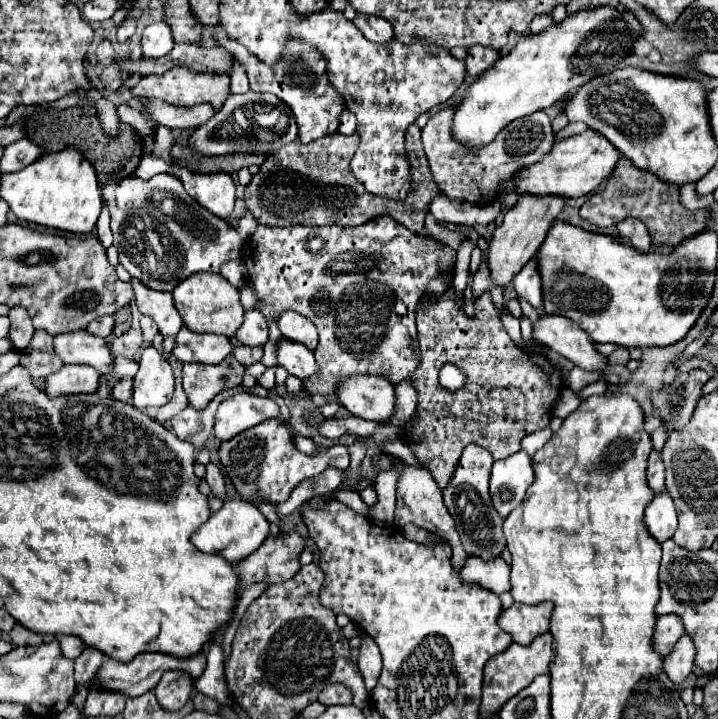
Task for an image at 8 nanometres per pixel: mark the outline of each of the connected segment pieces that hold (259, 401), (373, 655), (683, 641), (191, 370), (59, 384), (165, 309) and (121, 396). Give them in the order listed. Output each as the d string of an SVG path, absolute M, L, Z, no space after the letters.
M240 392L226 398L216 410L214 434L218 440L232 436L260 424L268 418L278 418L278 404L272 398L260 398L252 392Z
M362 634L362 656L358 660L358 668L364 676L364 684L370 692L376 686L376 680L378 680L380 670L382 670L382 658L380 658L378 646L374 644L372 636Z
M682 636L674 650L664 658L664 672L670 676L674 684L680 684L686 680L686 676L694 668L694 640L690 636Z
M234 356L224 358L216 366L200 364L200 362L186 362L182 366L182 384L188 396L188 402L202 410L206 404L224 388L240 386L244 378L244 366L234 360Z
M64 364L62 372L46 378L46 394L62 396L62 394L90 394L100 386L100 376L94 368L84 364Z
M132 280L132 288L136 294L136 304L142 314L148 314L160 328L162 336L176 334L184 324L174 308L172 294L170 292L158 292L152 288L146 288L140 280Z
M126 378L126 380L120 380L114 388L112 388L112 396L120 402L126 402L130 404L132 402L132 378Z

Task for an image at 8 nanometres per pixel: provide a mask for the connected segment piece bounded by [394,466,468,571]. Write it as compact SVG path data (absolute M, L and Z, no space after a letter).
M408 466L406 472L398 480L394 524L400 528L404 528L408 523L416 524L416 526L420 526L424 530L430 530L430 532L438 534L440 538L444 538L452 546L452 568L455 571L458 568L462 568L468 555L459 540L456 524L454 524L450 512L444 506L442 492L440 492L438 484L434 484L434 478L424 468L412 468L412 466Z

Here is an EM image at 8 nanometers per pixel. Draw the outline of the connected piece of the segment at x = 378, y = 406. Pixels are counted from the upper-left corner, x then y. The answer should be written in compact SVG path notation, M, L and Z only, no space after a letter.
M348 376L338 384L338 400L354 416L386 422L396 412L396 388L382 376Z

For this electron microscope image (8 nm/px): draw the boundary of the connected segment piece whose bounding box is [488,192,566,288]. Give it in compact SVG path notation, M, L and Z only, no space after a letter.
M524 192L516 206L512 206L504 214L504 222L500 228L494 230L492 240L490 240L490 256L488 256L488 268L492 274L492 280L498 286L508 286L510 280L520 272L520 268L536 254L540 244L546 238L546 232L550 224L556 220L560 210L564 208L566 200L562 196L530 196L530 192Z

